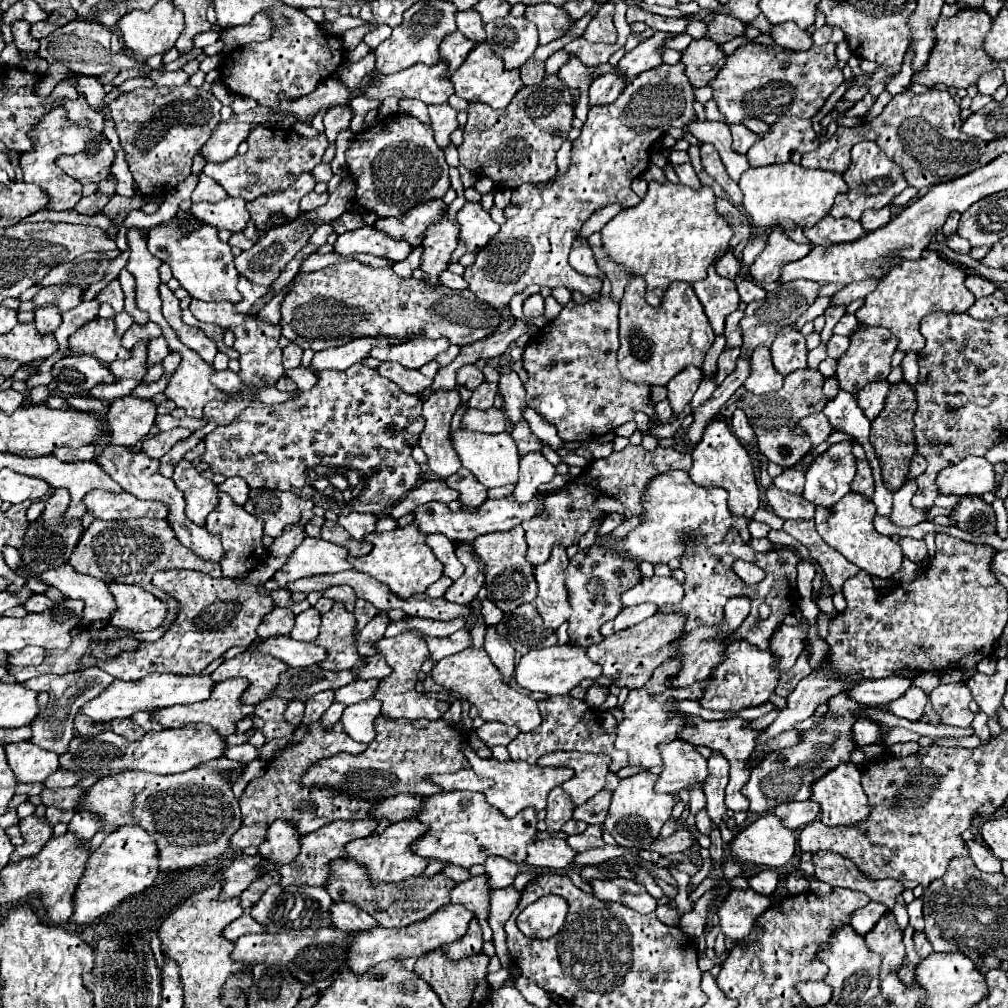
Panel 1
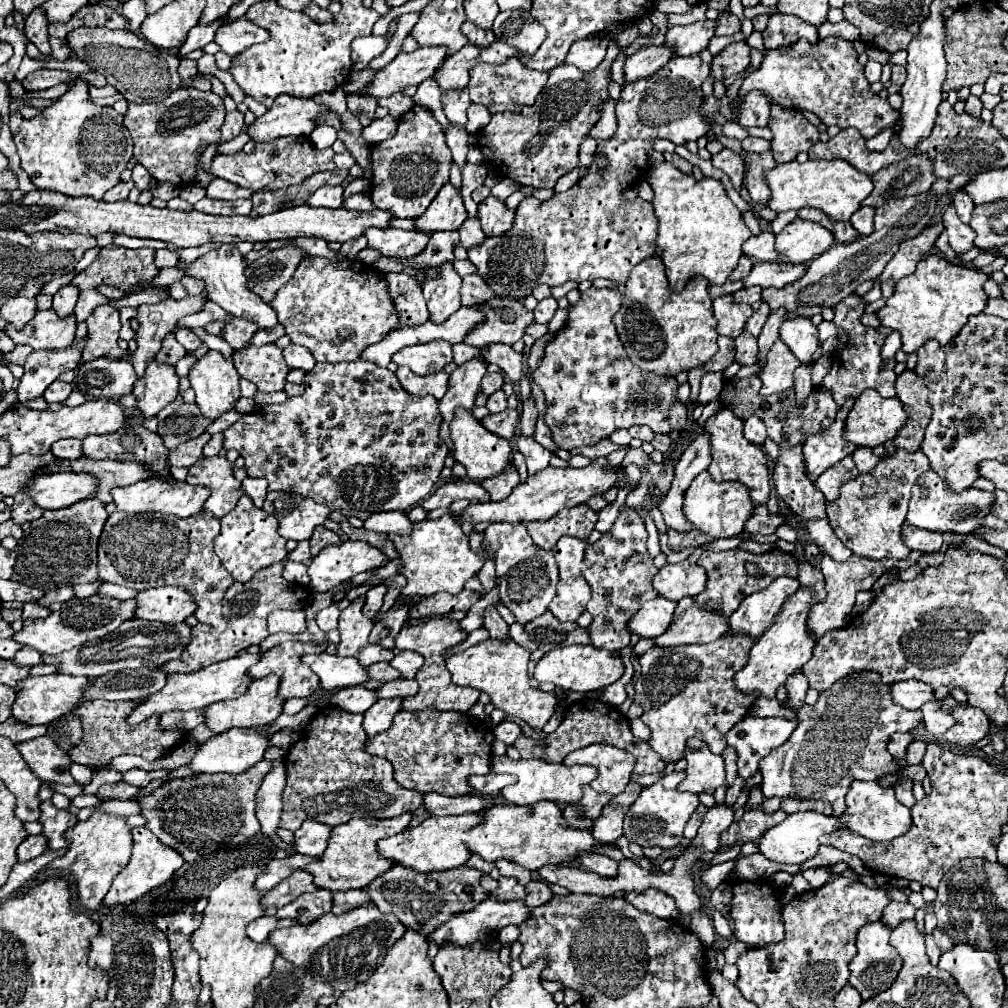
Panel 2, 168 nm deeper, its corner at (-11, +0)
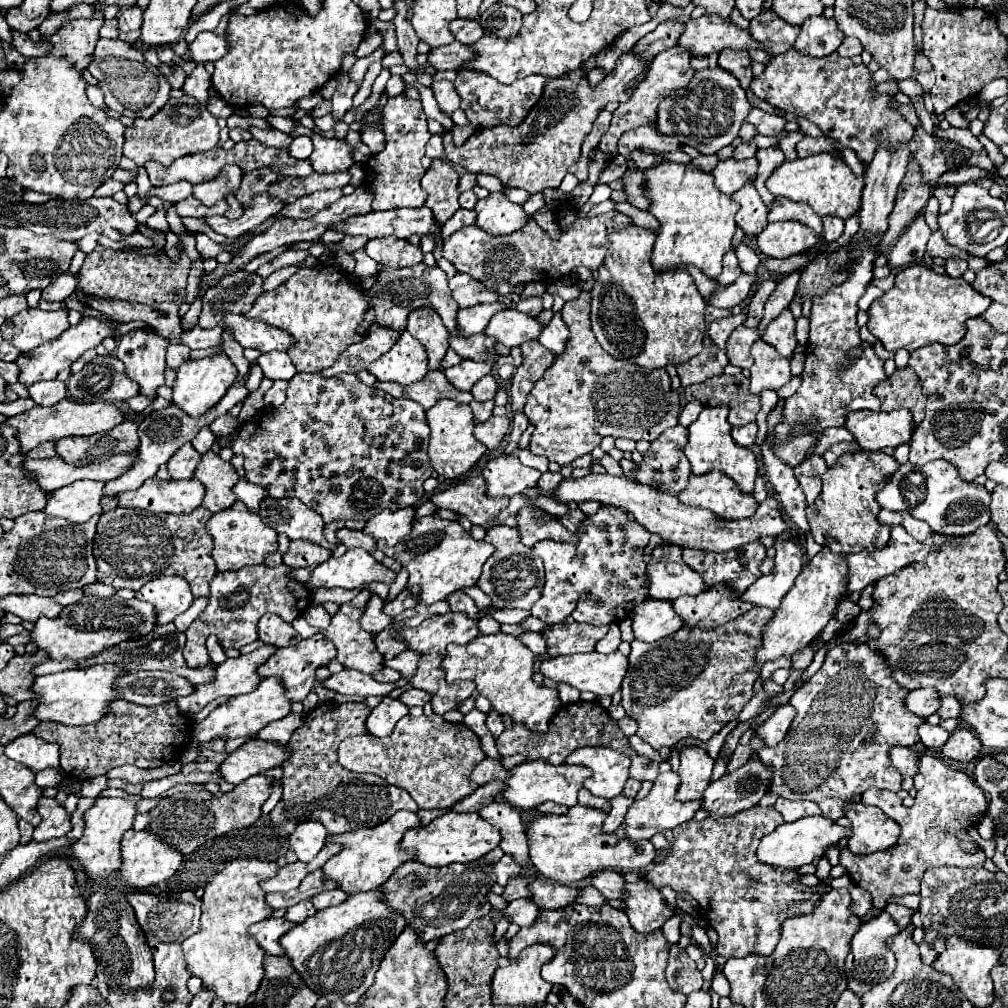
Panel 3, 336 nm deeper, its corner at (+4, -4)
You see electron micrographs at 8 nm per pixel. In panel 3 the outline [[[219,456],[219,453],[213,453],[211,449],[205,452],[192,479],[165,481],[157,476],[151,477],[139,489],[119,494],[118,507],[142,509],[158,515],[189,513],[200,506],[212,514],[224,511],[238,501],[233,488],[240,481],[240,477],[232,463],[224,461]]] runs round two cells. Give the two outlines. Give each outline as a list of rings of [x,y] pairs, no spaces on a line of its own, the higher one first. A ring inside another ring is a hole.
[[[209,449],[203,454],[193,474],[193,478],[205,487],[202,507],[212,514],[224,511],[238,501],[233,488],[240,481],[240,477],[232,463],[219,456],[219,453],[213,453]]]
[[[154,476],[148,479],[139,489],[125,491],[118,496],[118,507],[142,509],[154,514],[184,514],[194,511],[196,507],[202,506],[205,497],[205,487],[197,479],[170,479],[165,481]]]

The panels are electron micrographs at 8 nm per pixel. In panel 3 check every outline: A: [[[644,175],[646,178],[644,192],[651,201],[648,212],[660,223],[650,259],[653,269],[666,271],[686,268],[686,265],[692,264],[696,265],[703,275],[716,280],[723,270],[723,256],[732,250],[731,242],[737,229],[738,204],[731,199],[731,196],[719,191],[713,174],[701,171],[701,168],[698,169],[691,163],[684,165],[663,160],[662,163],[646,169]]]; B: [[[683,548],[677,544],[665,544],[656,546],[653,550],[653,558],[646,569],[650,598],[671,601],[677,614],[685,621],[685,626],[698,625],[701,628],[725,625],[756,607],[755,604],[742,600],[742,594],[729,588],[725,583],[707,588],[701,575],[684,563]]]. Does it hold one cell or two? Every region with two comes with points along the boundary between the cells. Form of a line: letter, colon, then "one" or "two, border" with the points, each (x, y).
A: one
B: two, border (708, 588), (705, 588), (698, 594), (678, 596), (672, 602)

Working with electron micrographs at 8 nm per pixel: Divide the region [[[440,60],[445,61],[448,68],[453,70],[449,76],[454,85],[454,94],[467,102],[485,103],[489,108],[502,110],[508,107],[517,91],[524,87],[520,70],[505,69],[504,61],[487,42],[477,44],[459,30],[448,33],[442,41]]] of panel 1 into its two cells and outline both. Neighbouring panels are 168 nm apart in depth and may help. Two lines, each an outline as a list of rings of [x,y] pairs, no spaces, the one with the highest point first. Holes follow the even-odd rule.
[[[459,30],[448,33],[440,45],[440,60],[445,61],[450,70],[456,69],[465,62],[476,45],[475,41],[470,41]]]
[[[487,42],[479,43],[469,52],[465,62],[449,73],[450,81],[454,85],[454,94],[467,102],[478,102],[489,105],[489,108],[502,110],[508,107],[519,89],[524,87],[520,70],[508,70],[504,61],[496,55],[494,49]]]

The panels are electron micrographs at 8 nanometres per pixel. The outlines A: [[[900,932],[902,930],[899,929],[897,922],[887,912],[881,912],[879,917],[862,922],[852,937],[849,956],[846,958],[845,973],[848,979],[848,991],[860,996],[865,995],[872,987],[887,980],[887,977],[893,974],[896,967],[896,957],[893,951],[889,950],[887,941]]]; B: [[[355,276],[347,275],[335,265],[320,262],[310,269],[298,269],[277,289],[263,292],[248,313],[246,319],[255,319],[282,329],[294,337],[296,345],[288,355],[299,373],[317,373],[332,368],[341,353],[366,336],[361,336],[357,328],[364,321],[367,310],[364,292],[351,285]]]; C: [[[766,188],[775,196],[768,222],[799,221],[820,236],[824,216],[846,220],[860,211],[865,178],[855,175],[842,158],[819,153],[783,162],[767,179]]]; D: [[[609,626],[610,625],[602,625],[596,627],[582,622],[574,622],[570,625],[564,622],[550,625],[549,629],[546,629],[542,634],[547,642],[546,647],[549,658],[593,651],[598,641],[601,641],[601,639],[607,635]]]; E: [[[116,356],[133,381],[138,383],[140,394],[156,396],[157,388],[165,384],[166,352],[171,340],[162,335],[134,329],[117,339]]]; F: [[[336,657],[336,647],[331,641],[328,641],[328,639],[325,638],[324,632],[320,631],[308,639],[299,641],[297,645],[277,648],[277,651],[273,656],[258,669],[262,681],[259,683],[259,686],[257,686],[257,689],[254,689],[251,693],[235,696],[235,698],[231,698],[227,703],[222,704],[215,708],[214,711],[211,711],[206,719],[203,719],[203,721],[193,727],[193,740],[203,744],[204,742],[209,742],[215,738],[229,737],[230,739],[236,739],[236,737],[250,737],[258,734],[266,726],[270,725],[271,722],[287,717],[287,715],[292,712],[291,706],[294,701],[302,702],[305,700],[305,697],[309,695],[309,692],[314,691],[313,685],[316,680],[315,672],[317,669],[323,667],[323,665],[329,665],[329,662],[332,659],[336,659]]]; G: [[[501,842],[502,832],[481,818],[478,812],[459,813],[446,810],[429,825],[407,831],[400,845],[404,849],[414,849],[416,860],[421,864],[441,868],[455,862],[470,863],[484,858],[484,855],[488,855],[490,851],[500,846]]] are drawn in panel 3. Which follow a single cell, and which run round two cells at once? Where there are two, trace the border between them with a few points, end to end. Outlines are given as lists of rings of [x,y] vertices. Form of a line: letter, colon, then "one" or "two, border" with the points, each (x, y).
A: one
B: one
C: two, border (775, 198), (784, 196), (787, 199), (804, 201), (822, 217)
D: one
E: one
F: two, border (262, 678), (269, 675), (278, 676), (281, 679), (285, 694), (293, 701)
G: one

